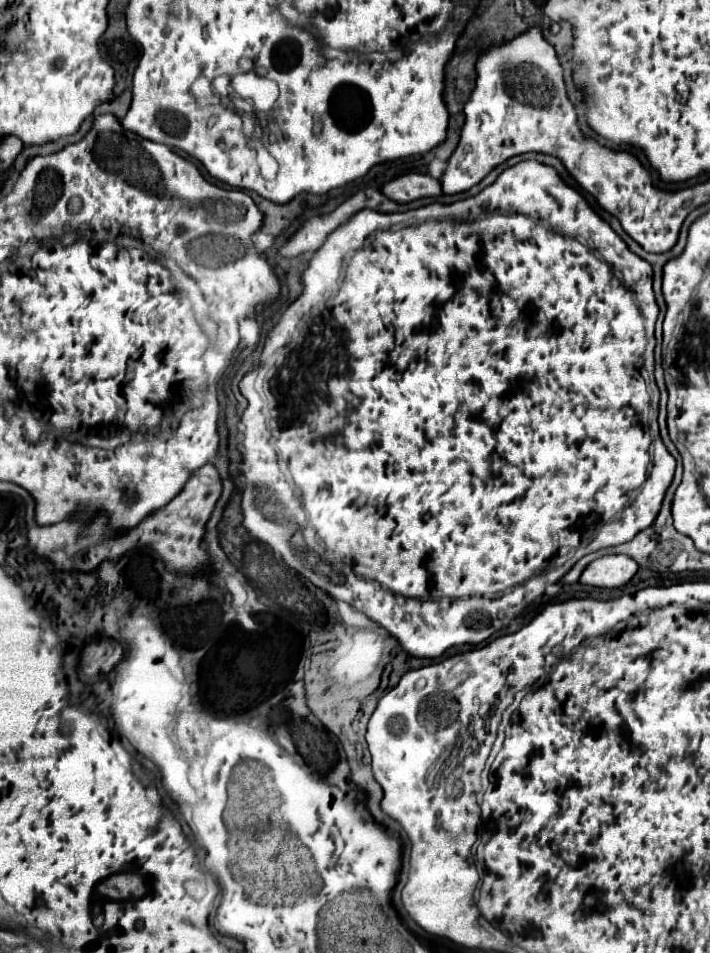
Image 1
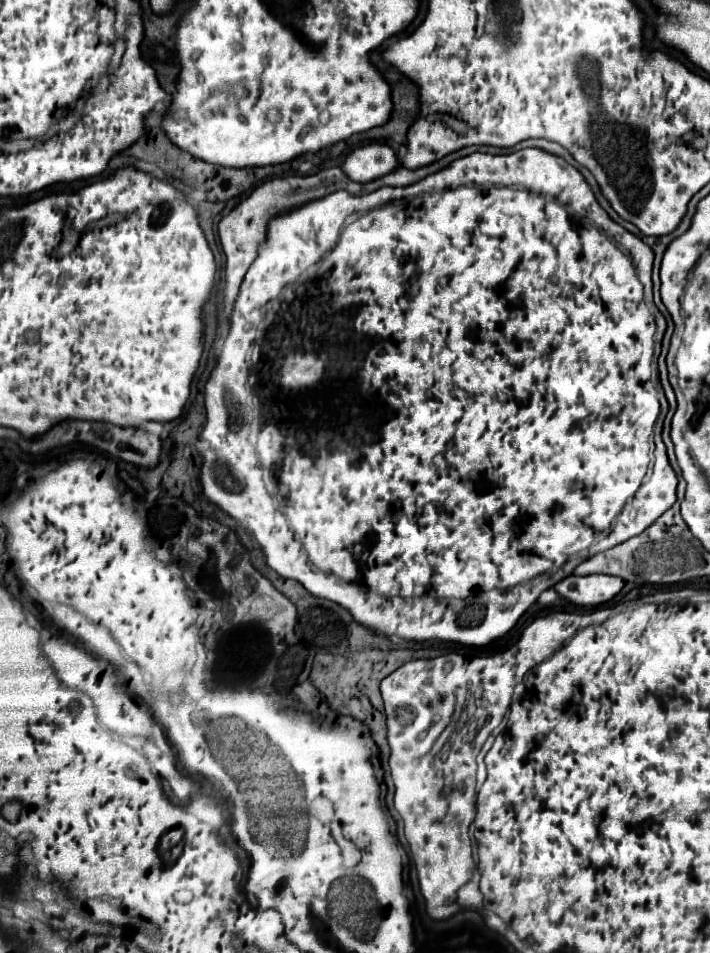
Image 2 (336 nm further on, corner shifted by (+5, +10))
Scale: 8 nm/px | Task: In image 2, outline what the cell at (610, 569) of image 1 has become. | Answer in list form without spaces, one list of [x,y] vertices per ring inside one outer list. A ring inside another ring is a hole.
[[[568,575],[556,583],[556,591],[578,605],[600,605],[610,601],[624,587],[624,579],[616,575]]]

